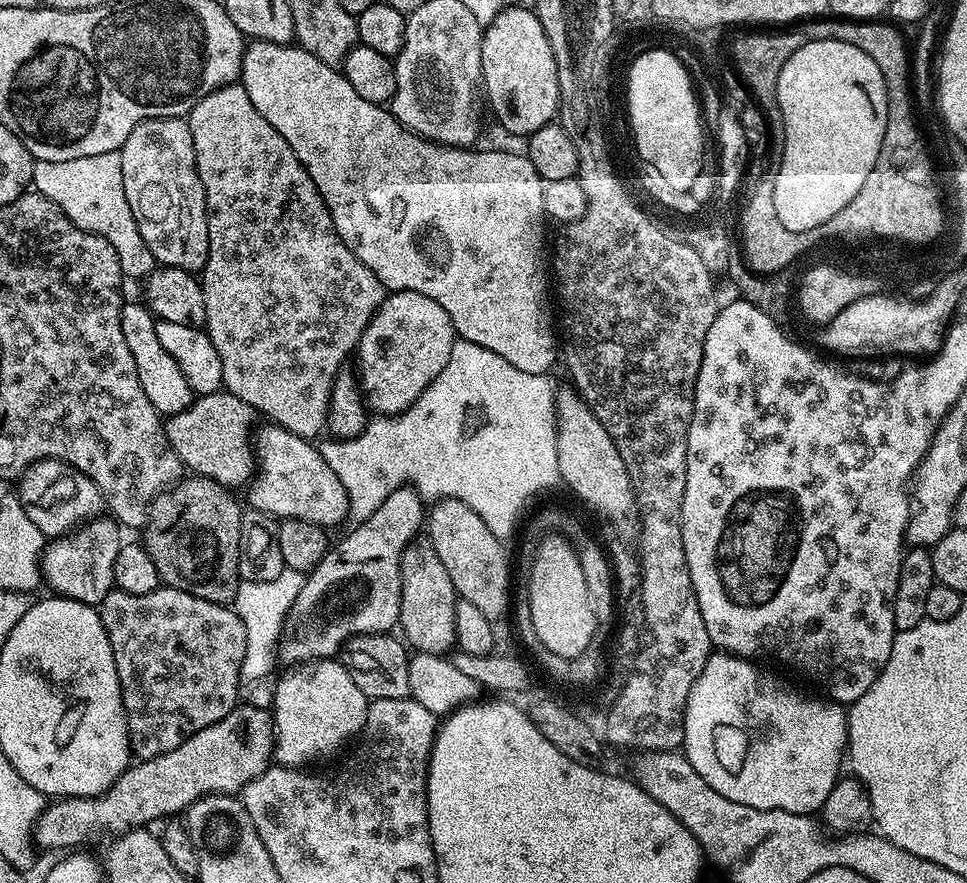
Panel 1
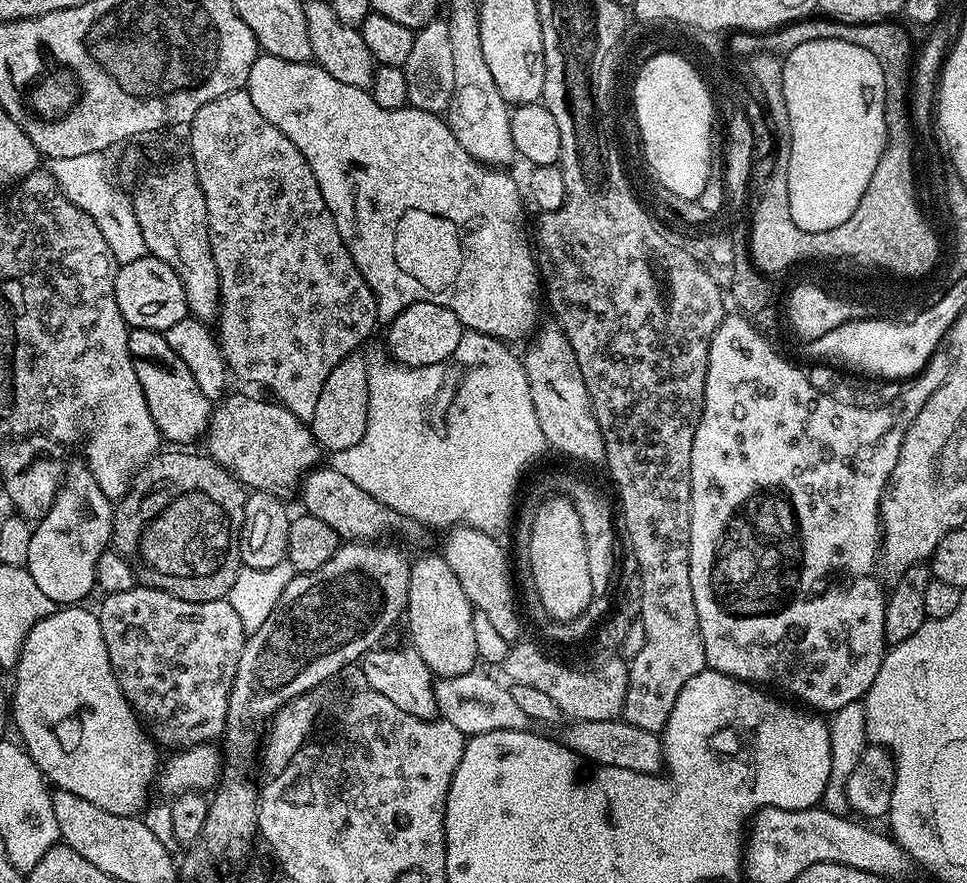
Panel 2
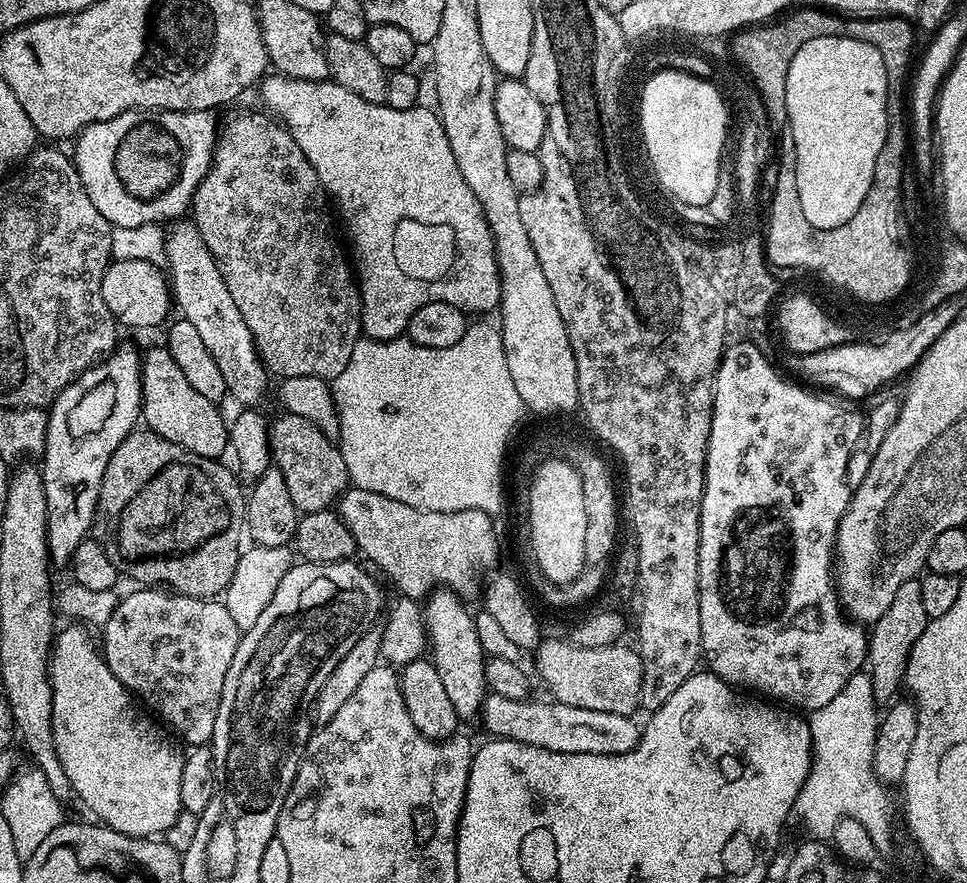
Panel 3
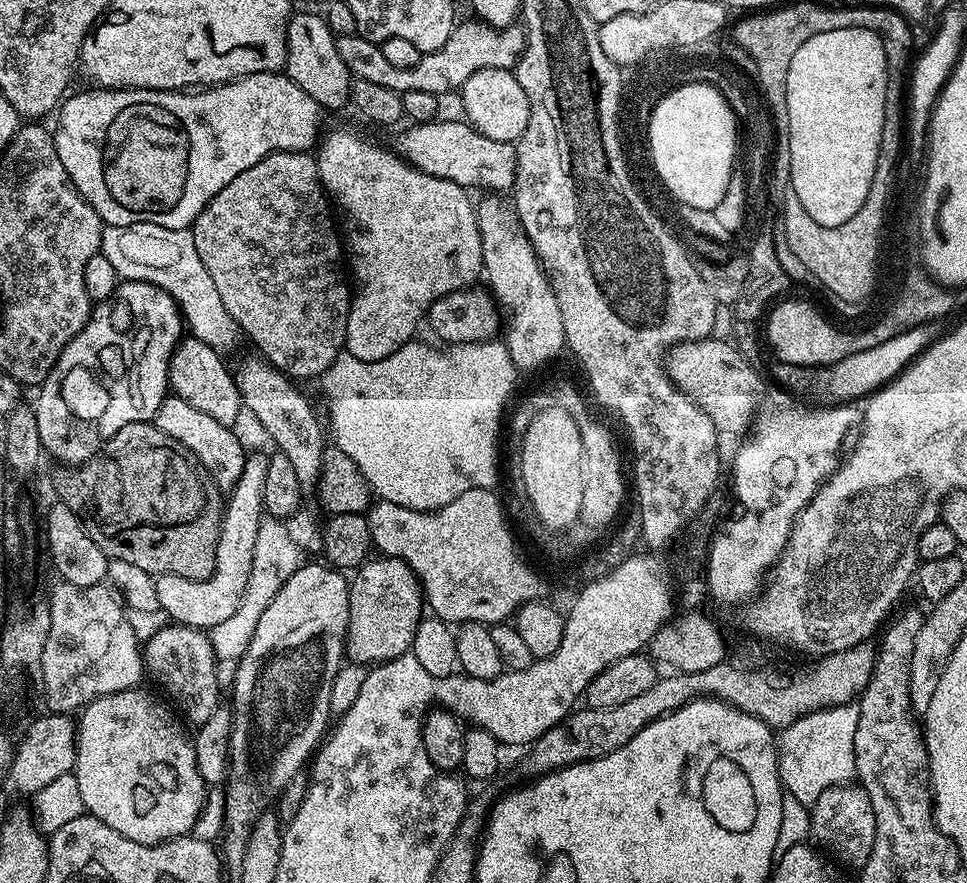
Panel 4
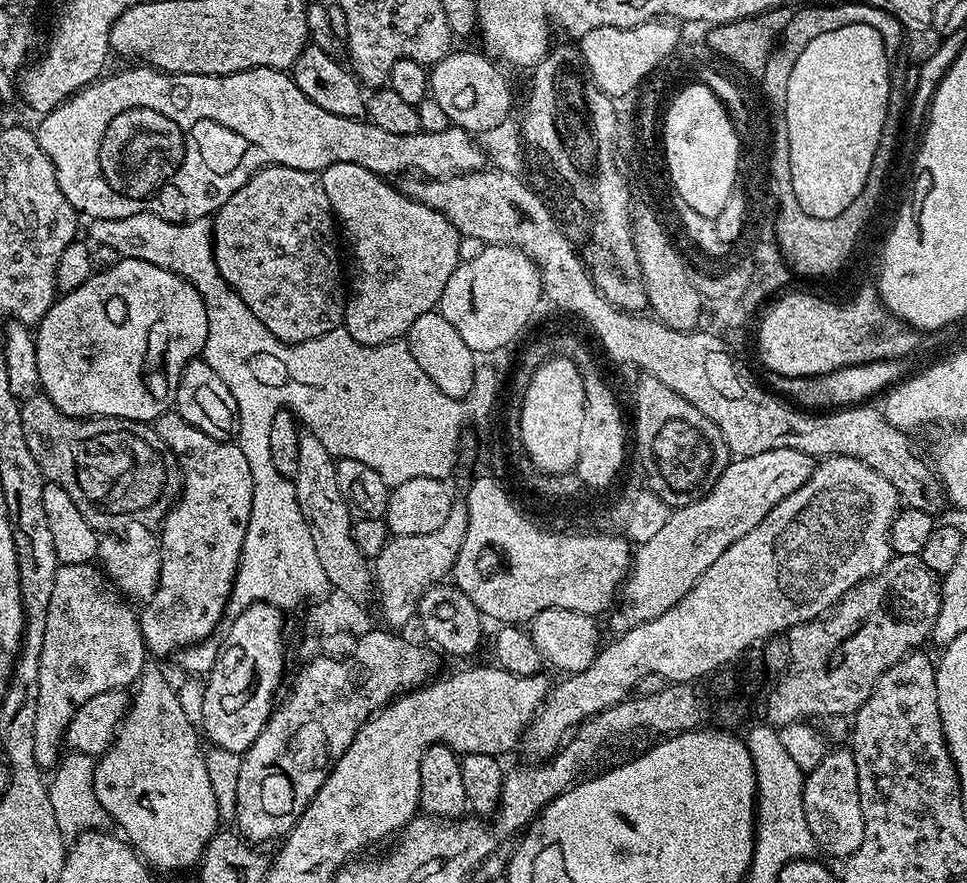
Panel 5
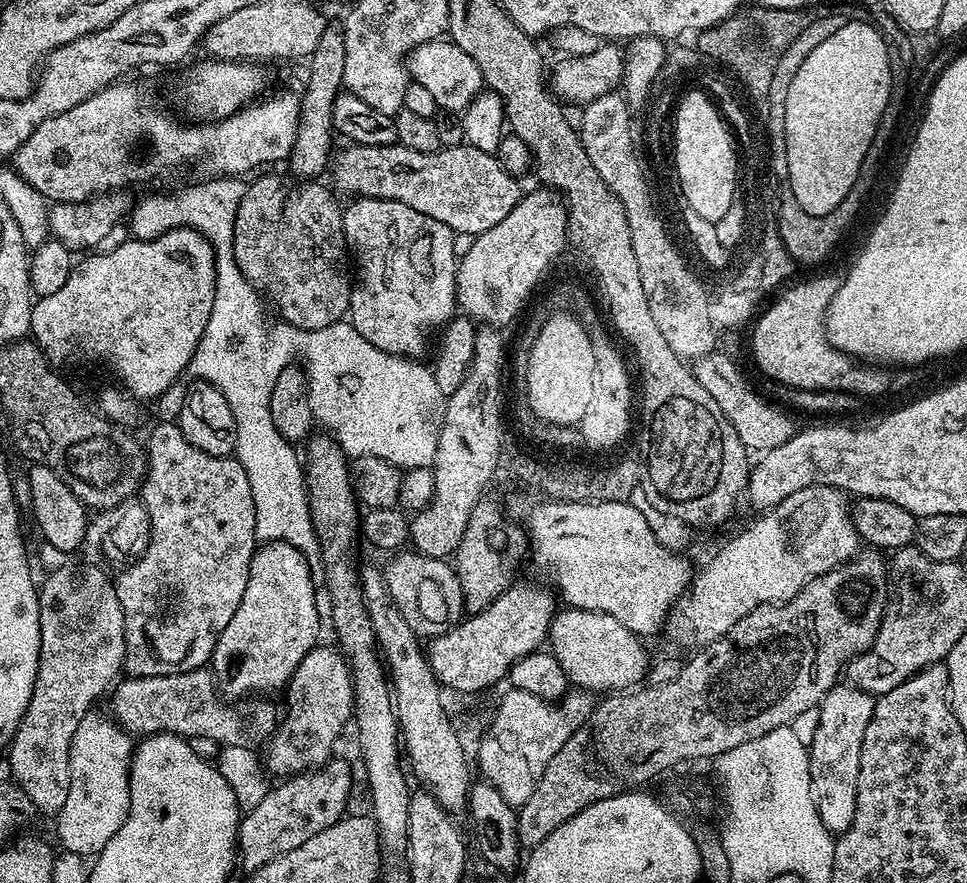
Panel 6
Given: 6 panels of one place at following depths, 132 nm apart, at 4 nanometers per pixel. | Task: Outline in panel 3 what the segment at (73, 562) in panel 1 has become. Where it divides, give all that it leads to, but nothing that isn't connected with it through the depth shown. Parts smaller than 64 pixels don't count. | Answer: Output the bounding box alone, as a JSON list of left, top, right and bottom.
[42,344,142,565]

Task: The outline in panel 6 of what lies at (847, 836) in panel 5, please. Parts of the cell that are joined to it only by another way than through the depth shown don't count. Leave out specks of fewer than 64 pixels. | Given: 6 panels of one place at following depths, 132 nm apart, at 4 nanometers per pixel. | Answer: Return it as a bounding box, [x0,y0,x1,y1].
[808,682,877,834]

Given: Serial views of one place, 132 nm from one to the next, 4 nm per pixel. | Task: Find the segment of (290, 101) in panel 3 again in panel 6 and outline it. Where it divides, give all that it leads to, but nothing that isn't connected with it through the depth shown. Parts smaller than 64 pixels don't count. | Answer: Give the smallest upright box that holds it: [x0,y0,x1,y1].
[342,198,458,358]

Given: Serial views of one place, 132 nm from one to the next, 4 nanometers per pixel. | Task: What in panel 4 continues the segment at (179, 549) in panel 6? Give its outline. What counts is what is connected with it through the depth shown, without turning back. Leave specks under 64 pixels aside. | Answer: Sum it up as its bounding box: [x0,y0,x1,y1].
[154,394,246,490]

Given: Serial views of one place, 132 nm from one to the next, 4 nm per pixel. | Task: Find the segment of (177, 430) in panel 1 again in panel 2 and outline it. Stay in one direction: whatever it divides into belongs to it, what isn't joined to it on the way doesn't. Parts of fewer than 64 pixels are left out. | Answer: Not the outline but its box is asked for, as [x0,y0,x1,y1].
[206,395,322,493]

